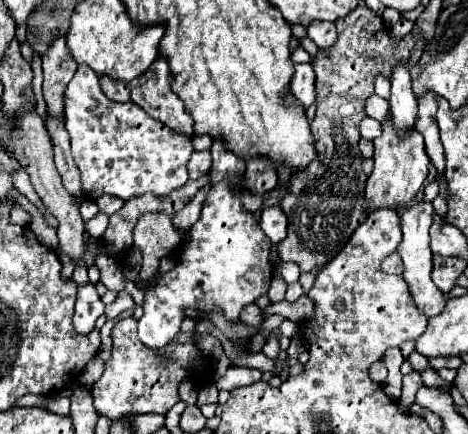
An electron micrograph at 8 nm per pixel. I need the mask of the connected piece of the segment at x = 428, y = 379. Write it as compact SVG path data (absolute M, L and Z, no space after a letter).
M428 369L428 371L422 371L422 381L424 381L424 385L426 387L432 387L432 389L444 389L446 393L450 393L450 389L452 389L452 385L450 383L446 383L434 369Z

